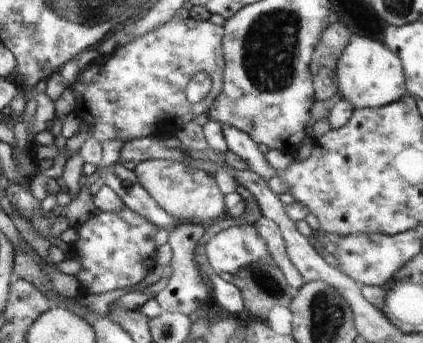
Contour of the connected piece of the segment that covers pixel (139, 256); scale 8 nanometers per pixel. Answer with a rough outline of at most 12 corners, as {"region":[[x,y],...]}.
{"region":[[94,211],[71,245],[80,294],[138,285],[154,269],[150,220]]}

